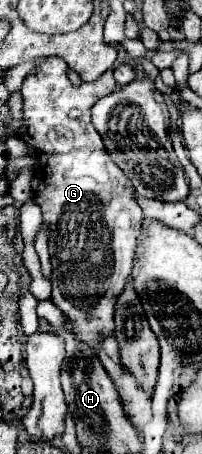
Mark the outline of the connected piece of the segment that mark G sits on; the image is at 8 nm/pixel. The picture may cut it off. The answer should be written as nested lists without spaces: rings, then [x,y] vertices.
[[[48,57],[33,76],[27,76],[23,94],[23,126],[17,134],[27,146],[39,150],[35,176],[39,188],[35,202],[43,210],[53,262],[51,300],[65,312],[89,346],[115,328],[115,300],[131,276],[143,212],[121,168],[109,160],[99,132],[91,124],[93,104],[117,88],[113,68],[95,82],[73,86],[64,60]]]

